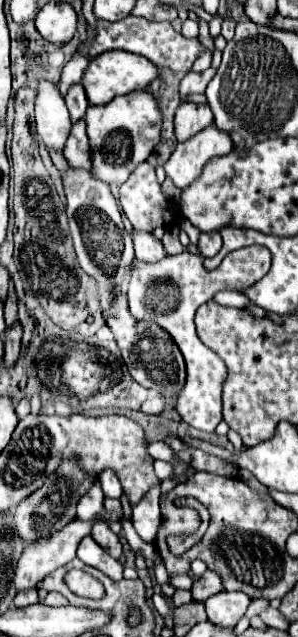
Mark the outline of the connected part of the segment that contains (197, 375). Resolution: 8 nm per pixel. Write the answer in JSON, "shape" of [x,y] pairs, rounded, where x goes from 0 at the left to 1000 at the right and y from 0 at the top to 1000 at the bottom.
{"shape":[[[836,386],[789,392],[782,399],[762,399],[742,418],[708,427],[688,424],[674,402],[621,392],[614,399],[560,402],[527,414],[466,411],[440,433],[426,455],[440,493],[460,502],[520,505],[547,518],[560,518],[621,562],[628,600],[601,615],[594,647],[614,653],[628,666],[641,666],[661,675],[715,678],[721,669],[748,659],[742,600],[755,597],[755,568],[742,568],[742,562],[668,534],[648,509],[654,487],[674,477],[701,474],[728,455],[815,455],[822,449],[842,449],[903,427],[903,418],[909,418],[909,399],[903,392],[889,392],[889,386]]]}

